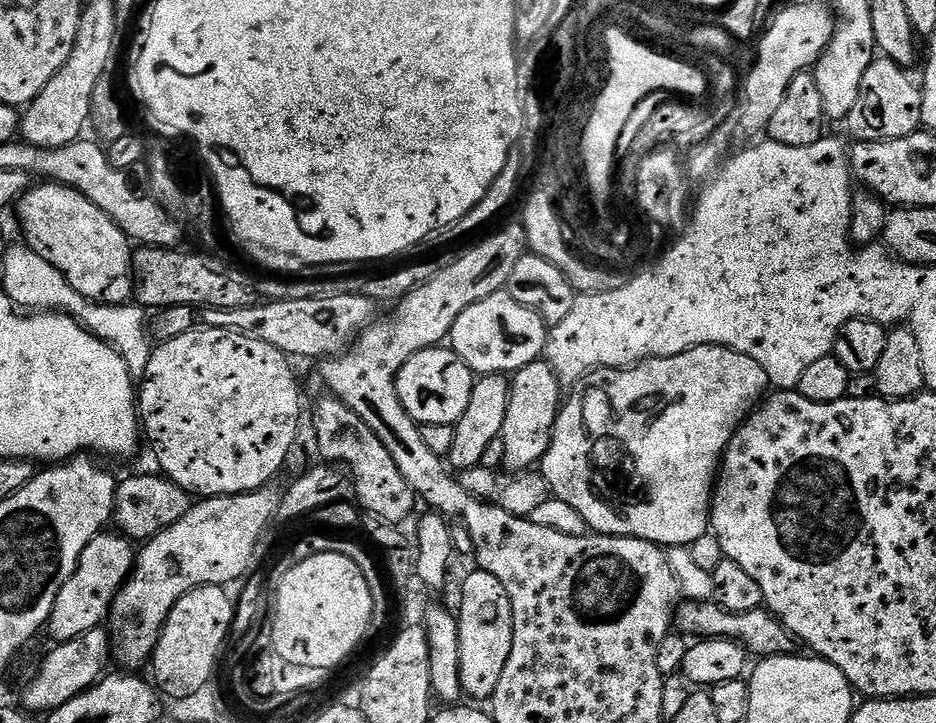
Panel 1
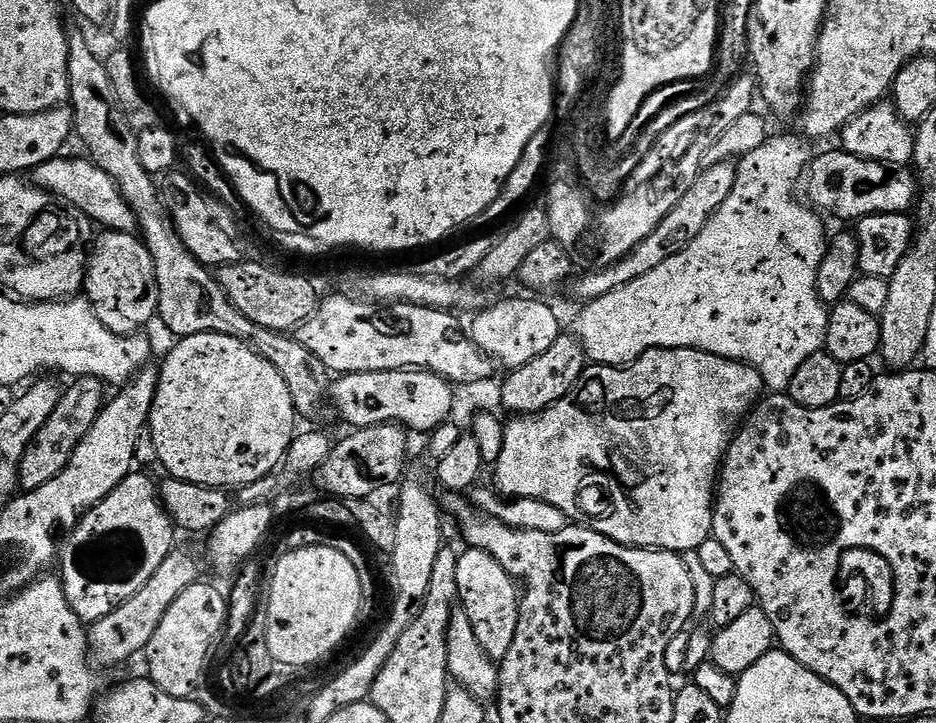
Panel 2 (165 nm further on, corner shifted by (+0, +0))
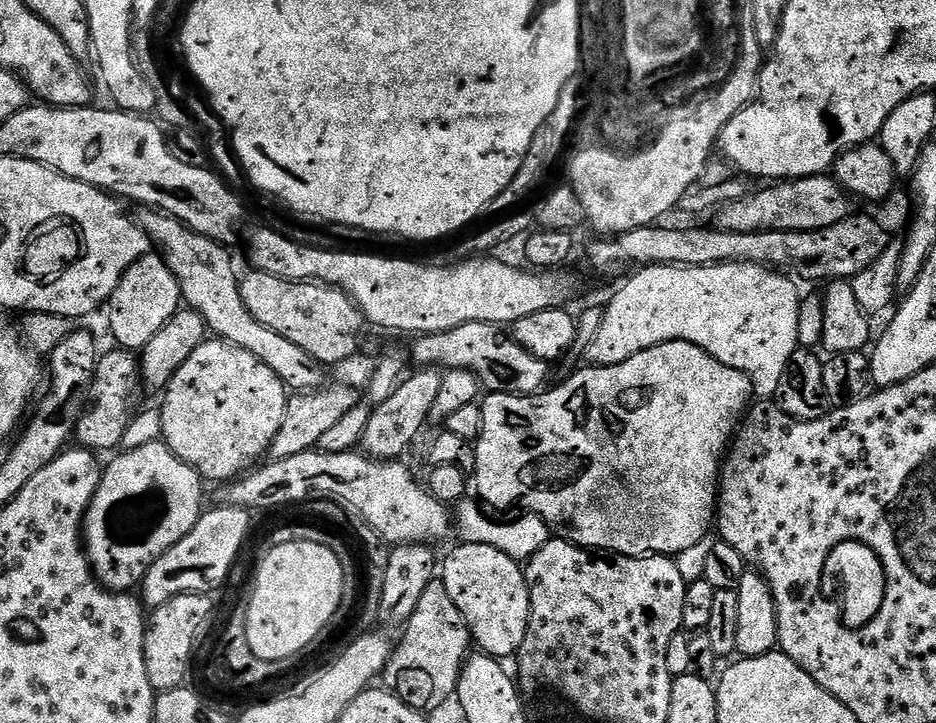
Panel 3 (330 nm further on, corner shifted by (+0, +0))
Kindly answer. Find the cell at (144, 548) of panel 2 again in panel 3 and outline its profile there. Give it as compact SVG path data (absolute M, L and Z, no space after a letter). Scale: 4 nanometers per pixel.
M147 442L124 451L116 454L121 456L113 455L103 469L98 490L84 515L82 543L98 583L109 592L131 593L150 566L194 530L206 508L206 484L163 442Z

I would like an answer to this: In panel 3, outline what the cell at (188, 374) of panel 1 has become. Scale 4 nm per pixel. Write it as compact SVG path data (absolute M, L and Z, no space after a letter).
M205 339L204 344L198 346L198 350L194 350L186 362L182 362L163 393L164 409L160 412L163 443L205 481L232 482L241 474L247 473L261 459L259 456L263 452L265 455L271 449L274 434L278 434L278 429L282 426L289 395L289 389L285 388L278 374L266 366L266 362L225 340Z

